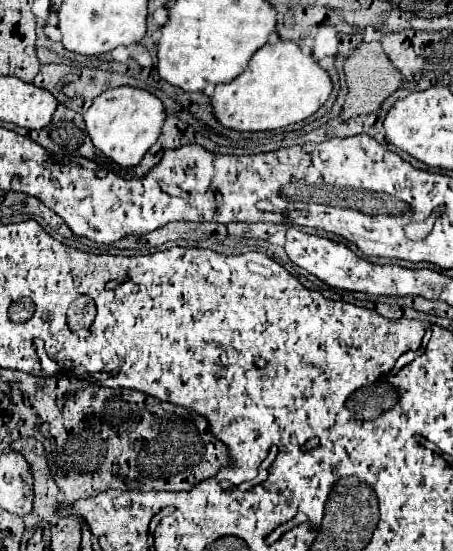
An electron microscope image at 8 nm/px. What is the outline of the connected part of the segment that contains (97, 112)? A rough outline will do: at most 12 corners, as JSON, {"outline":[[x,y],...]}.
{"outline":[[128,85],[84,113],[94,147],[136,167],[156,143],[164,105]]}

